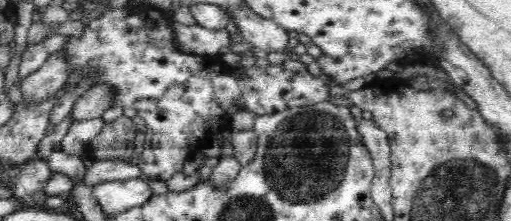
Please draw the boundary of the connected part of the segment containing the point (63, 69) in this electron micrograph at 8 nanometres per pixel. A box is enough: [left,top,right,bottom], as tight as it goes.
[21,53,71,103]

